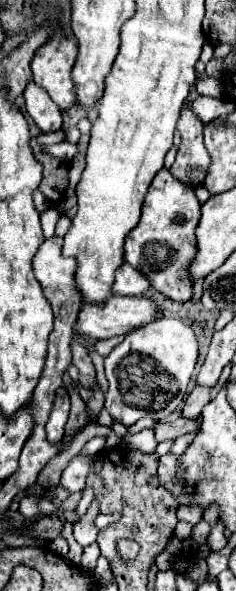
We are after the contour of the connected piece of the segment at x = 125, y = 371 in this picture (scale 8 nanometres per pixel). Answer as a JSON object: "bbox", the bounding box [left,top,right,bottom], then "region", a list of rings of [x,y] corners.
{"bbox":[104,317,196,427],"region":[[[162,317],[136,331],[130,331],[126,339],[104,359],[106,377],[110,383],[104,407],[114,421],[124,423],[126,427],[134,425],[142,417],[156,421],[166,419],[182,405],[196,359],[196,335],[182,319]]]}

